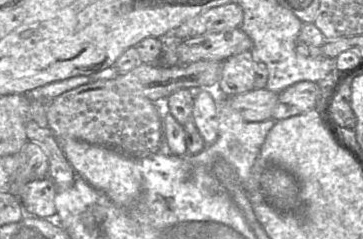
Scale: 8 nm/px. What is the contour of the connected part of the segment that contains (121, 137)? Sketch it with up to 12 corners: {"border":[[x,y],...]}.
{"border":[[115,75],[49,101],[56,138],[133,159],[163,144],[158,104]]}

